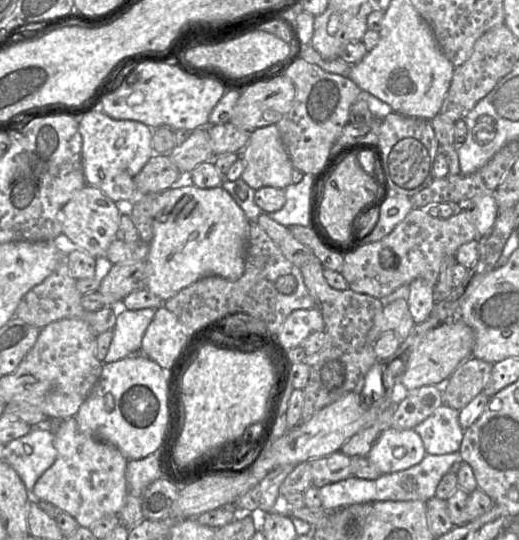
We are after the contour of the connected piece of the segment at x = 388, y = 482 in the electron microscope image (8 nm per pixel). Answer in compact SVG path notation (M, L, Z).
M459 451L442 455L427 454L422 461L408 469L382 474L375 480L360 479L350 476L347 479L330 483L319 488L321 506L325 509L341 509L353 504L362 504L378 501L413 501L426 502L435 496L436 488L449 472L451 466L459 459Z

